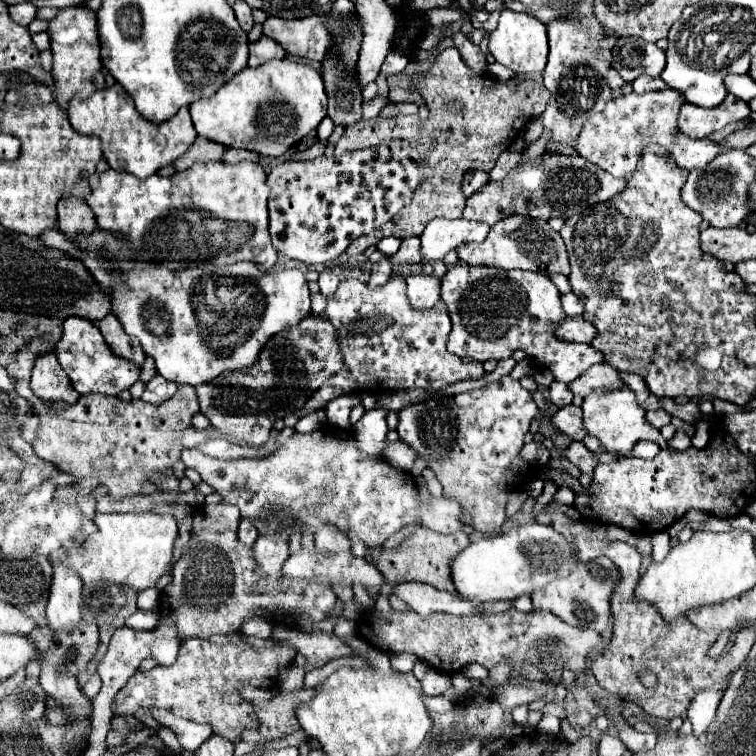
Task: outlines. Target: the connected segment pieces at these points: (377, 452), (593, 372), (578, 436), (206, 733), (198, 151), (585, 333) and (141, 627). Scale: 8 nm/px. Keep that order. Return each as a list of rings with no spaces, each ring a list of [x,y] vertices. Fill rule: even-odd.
[[[371,409],[365,411],[363,417],[353,425],[353,437],[357,448],[369,457],[379,457],[382,454],[383,441],[387,435],[385,415],[385,409]]]
[[[599,363],[593,365],[591,369],[587,369],[579,379],[569,383],[569,389],[575,395],[587,397],[591,391],[603,389],[603,391],[611,391],[611,389],[619,389],[623,385],[623,381],[617,375],[617,369],[613,369],[607,363]]]
[[[567,405],[561,407],[555,415],[553,415],[553,423],[555,427],[565,433],[571,441],[583,441],[585,439],[585,431],[583,431],[583,419],[581,419],[581,407],[575,405]]]
[[[169,715],[167,723],[163,723],[163,725],[167,725],[169,729],[173,729],[173,733],[177,735],[181,747],[185,751],[189,751],[189,753],[197,751],[201,747],[201,743],[207,741],[213,735],[213,731],[211,731],[209,725],[199,725],[199,723],[181,719],[181,717],[171,717]]]
[[[197,137],[195,143],[189,147],[189,151],[185,155],[181,155],[173,163],[173,167],[175,167],[175,171],[183,171],[183,169],[189,169],[193,163],[199,163],[199,161],[219,161],[223,151],[225,151],[223,145],[209,141],[205,137]]]
[[[565,317],[555,329],[557,339],[571,343],[591,343],[595,333],[597,333],[595,327],[587,323],[583,317]]]
[[[135,611],[135,613],[125,621],[125,627],[135,629],[135,631],[151,631],[151,629],[155,629],[157,621],[159,621],[159,613]]]

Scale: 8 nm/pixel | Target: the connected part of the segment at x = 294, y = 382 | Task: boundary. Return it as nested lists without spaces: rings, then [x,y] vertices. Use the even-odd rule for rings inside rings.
[[[307,317],[299,327],[289,327],[271,337],[259,353],[259,363],[255,363],[255,367],[225,371],[219,379],[195,387],[195,391],[201,413],[213,427],[237,443],[261,447],[267,443],[275,419],[299,411],[313,391],[341,367],[337,333],[331,323],[325,317]]]

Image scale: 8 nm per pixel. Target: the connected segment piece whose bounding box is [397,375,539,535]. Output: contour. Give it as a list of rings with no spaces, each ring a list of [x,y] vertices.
[[[505,375],[487,387],[479,387],[459,395],[435,395],[425,399],[423,403],[413,403],[405,407],[403,411],[399,411],[397,433],[405,445],[417,451],[417,455],[425,457],[427,467],[443,485],[443,493],[459,501],[463,511],[461,523],[471,525],[475,531],[489,535],[497,533],[505,523],[505,505],[511,491],[523,489],[531,481],[529,463],[521,461],[519,455],[525,445],[523,437],[537,415],[539,409],[531,399],[531,393],[523,389],[517,379]]]

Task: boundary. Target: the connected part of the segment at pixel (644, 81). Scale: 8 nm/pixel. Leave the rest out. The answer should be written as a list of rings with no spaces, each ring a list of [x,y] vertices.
[[[639,77],[637,81],[633,81],[633,89],[635,93],[646,93],[650,91],[661,91],[661,89],[669,89],[667,83],[663,83],[661,77]]]

